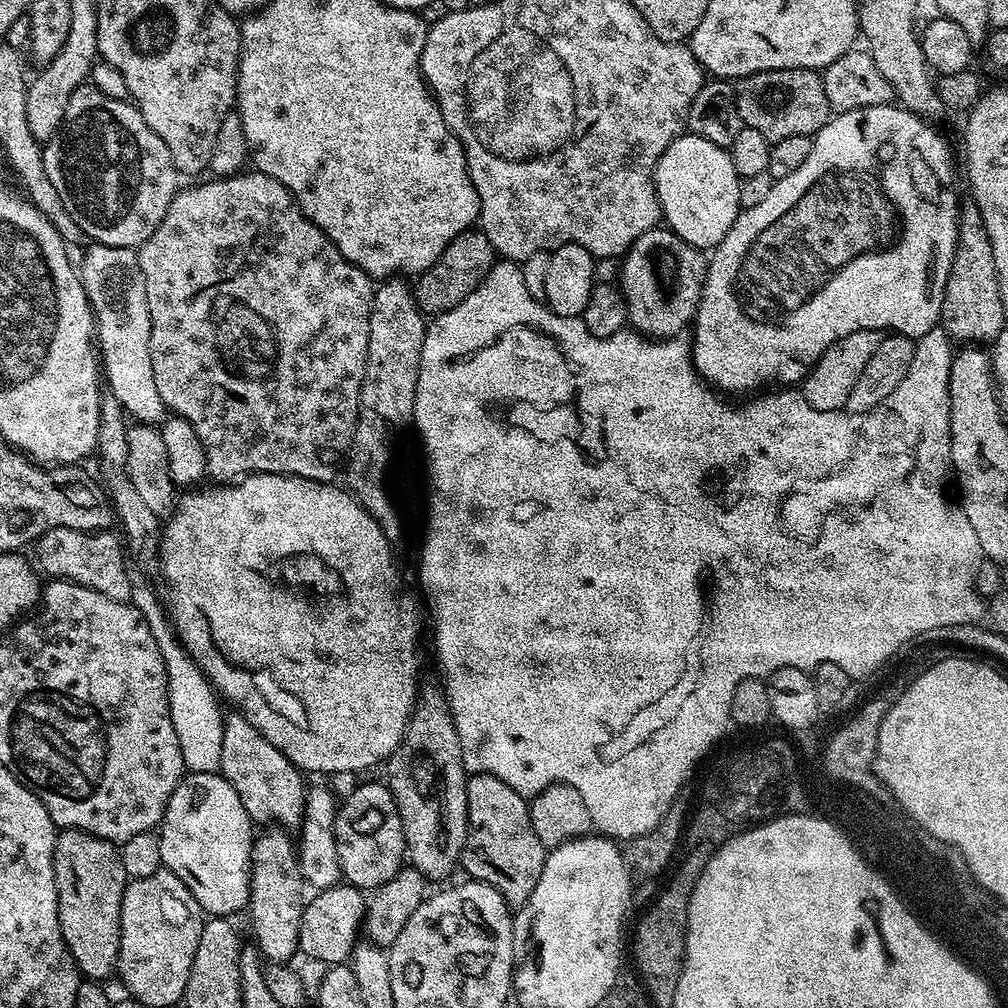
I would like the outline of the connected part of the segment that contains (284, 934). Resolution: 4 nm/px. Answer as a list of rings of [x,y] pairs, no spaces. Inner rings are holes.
[[[280,828],[265,829],[262,836],[257,835],[252,844],[251,854],[251,894],[248,895],[248,915],[252,922],[252,932],[256,936],[256,946],[261,955],[273,963],[287,963],[299,951],[298,929],[306,903],[306,885],[300,872],[295,843],[288,838],[289,833]]]

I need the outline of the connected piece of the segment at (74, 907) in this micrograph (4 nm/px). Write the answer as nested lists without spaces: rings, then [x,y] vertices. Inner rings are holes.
[[[65,828],[57,831],[52,865],[62,938],[81,977],[97,982],[107,981],[107,976],[116,972],[122,894],[129,882],[126,870],[122,870],[119,847],[89,832]]]

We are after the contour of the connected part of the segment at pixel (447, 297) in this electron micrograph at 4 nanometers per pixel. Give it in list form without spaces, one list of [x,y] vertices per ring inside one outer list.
[[[469,230],[458,234],[458,238],[454,238],[450,246],[446,246],[446,250],[442,250],[438,262],[434,262],[430,268],[415,277],[416,305],[425,314],[449,312],[484,281],[496,259],[492,243],[488,241],[483,230]]]

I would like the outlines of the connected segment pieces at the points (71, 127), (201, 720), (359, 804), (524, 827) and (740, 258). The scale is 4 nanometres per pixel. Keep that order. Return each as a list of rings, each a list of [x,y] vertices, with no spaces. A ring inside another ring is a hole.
[[[91,86],[78,87],[70,94],[62,126],[43,145],[43,150],[46,175],[54,190],[58,190],[66,214],[82,226],[89,241],[106,246],[139,249],[158,230],[158,222],[166,218],[166,210],[170,210],[170,202],[182,184],[166,142],[146,126],[146,118],[142,118],[136,105],[128,100],[106,98],[106,94]]]
[[[140,582],[133,583],[130,602],[146,618],[146,626],[150,626],[150,634],[154,634],[154,642],[158,642],[158,650],[168,671],[170,718],[174,722],[174,734],[178,734],[178,746],[182,746],[185,769],[188,772],[219,773],[225,713],[220,712],[221,701],[218,699],[216,689],[204,675],[204,671],[192,661],[192,655],[182,647],[180,637],[176,634],[161,597],[160,600],[156,597],[151,586]]]
[[[387,783],[360,784],[345,800],[343,797],[336,810],[336,841],[341,877],[354,888],[371,890],[382,886],[390,882],[390,878],[394,878],[400,868],[405,867],[406,849],[402,819],[399,817],[398,806],[395,805],[394,794],[388,789]]]
[[[477,772],[468,777],[466,802],[468,833],[460,856],[462,868],[471,879],[494,886],[510,906],[523,906],[530,894],[534,894],[538,878],[542,878],[546,855],[544,844],[538,842],[538,834],[534,834],[530,822],[529,801],[506,786],[502,778]]]
[[[896,102],[875,104],[833,115],[812,137],[806,162],[802,162],[802,166],[798,166],[794,174],[786,174],[786,178],[775,181],[770,194],[766,194],[766,198],[758,202],[758,206],[750,206],[741,211],[734,226],[730,226],[726,238],[722,238],[722,242],[711,253],[708,272],[704,275],[700,306],[694,317],[696,333],[690,336],[692,364],[701,380],[724,394],[751,393],[753,390],[775,385],[772,384],[775,380],[780,386],[796,386],[808,375],[809,369],[815,366],[832,343],[856,330],[887,330],[892,334],[919,338],[931,328],[937,327],[950,266],[954,262],[956,243],[960,237],[958,226],[962,197],[956,193],[955,170],[944,164],[944,136],[936,126]]]

